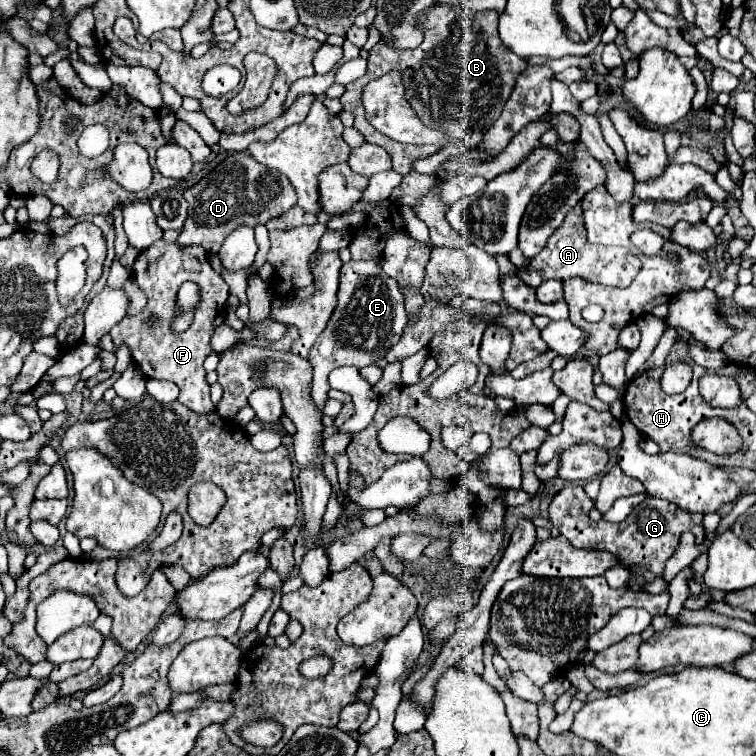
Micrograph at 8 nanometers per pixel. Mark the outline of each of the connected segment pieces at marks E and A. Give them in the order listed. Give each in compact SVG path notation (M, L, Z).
M349 260L341 266L337 306L327 328L323 330L323 336L319 336L319 340L313 344L309 352L309 362L313 366L311 400L321 416L327 402L329 372L345 364L377 364L385 358L387 350L403 336L405 322L407 312L403 306L403 294L399 290L399 284L393 278L385 276L383 268L375 260Z
M569 212L565 222L549 238L547 246L531 260L531 264L525 270L519 272L519 278L523 278L523 282L533 288L537 288L541 282L551 278L567 280L573 276L581 276L589 282L607 286L627 286L637 276L639 268L641 268L639 258L631 254L627 248L606 247L587 242L583 216L581 214L575 216L575 212Z

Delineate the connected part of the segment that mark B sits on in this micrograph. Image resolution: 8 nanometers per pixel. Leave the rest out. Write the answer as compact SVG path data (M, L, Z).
M431 6L419 14L419 28L423 30L421 46L413 50L393 48L387 40L379 40L369 52L367 74L359 80L347 84L343 96L339 98L343 110L355 114L355 128L365 136L367 142L383 146L393 158L393 170L399 174L411 172L411 162L417 158L431 156L439 150L439 146L407 146L395 140L385 138L377 132L367 120L361 106L361 90L367 82L379 78L389 70L403 70L403 84L407 88L407 100L415 108L417 116L429 124L431 128L443 128L451 132L457 140L469 140L469 148L475 148L479 136L499 118L511 88L515 86L515 78L527 68L525 60L507 52L503 44L499 44L497 36L497 18L495 10L477 12L457 16L457 8L449 6Z

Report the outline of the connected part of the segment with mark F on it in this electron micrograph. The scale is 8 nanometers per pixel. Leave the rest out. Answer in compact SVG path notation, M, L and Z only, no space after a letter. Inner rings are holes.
M155 242L151 248L143 250L137 256L133 264L133 278L147 294L147 306L141 314L133 318L123 318L111 330L111 338L115 346L125 342L131 350L133 362L141 368L141 372L147 378L161 378L175 382L179 386L179 402L191 408L193 412L197 414L215 412L215 404L209 398L209 384L205 382L203 360L209 354L209 338L215 330L215 318L221 316L225 308L229 286L211 268L209 254L203 252L203 248L191 246L185 250L159 250L159 242ZM187 280L195 282L201 288L203 300L195 312L195 320L191 328L185 330L183 334L173 334L169 330L169 322L175 312L175 296L179 286Z

